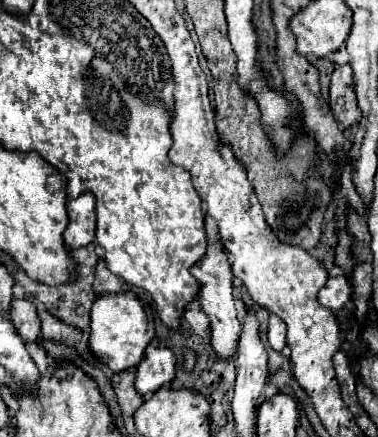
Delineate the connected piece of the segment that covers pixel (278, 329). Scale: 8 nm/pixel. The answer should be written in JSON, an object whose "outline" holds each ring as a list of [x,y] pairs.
{"outline":[[[270,314],[266,336],[268,336],[268,342],[274,350],[284,350],[284,346],[286,346],[286,324],[274,314]]]}

